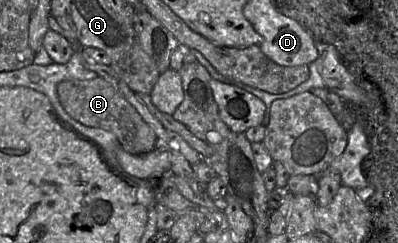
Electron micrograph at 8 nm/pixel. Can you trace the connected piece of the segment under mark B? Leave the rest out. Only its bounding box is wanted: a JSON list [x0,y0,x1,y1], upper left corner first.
[57,76,157,155]

